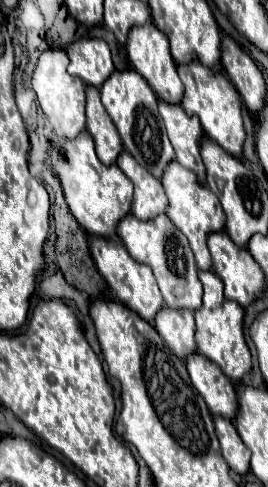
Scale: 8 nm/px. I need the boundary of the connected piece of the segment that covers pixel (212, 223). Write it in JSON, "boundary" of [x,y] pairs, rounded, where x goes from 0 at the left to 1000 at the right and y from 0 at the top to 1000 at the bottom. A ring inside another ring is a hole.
{"boundary":[[[642,331],[642,339],[627,339],[627,347],[612,351],[604,380],[612,380],[619,405],[634,413],[619,441],[649,458],[649,466],[672,470],[701,487],[701,499],[709,499],[709,507],[724,515],[724,528],[731,528],[731,548],[761,552],[761,556],[791,552],[791,532],[784,532],[784,520],[776,520],[776,507],[769,507],[769,487],[799,474],[836,470],[843,450],[836,450],[836,433],[828,433],[821,413],[806,409],[806,400],[784,396],[784,388],[746,380],[701,347],[664,339],[664,331]]]}

